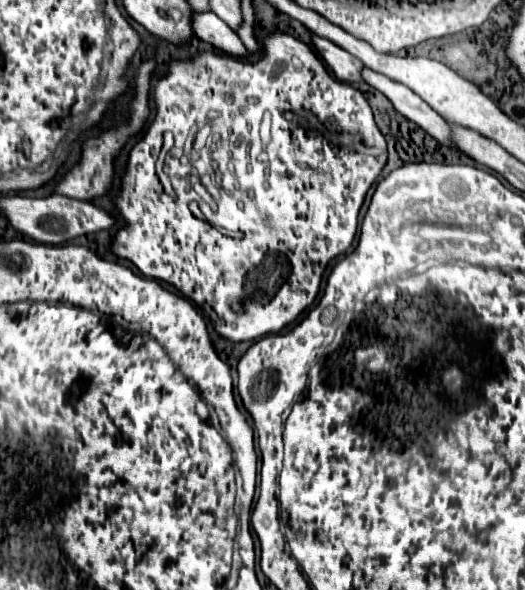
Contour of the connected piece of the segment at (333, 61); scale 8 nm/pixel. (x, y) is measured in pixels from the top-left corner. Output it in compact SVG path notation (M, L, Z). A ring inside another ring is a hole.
M312 36L312 40L314 40L314 46L318 48L318 52L322 54L324 62L332 68L332 72L336 74L338 80L348 82L348 84L364 82L362 80L362 68L364 68L364 64L356 56L352 56L344 48L338 48L334 42L330 42L326 38Z

